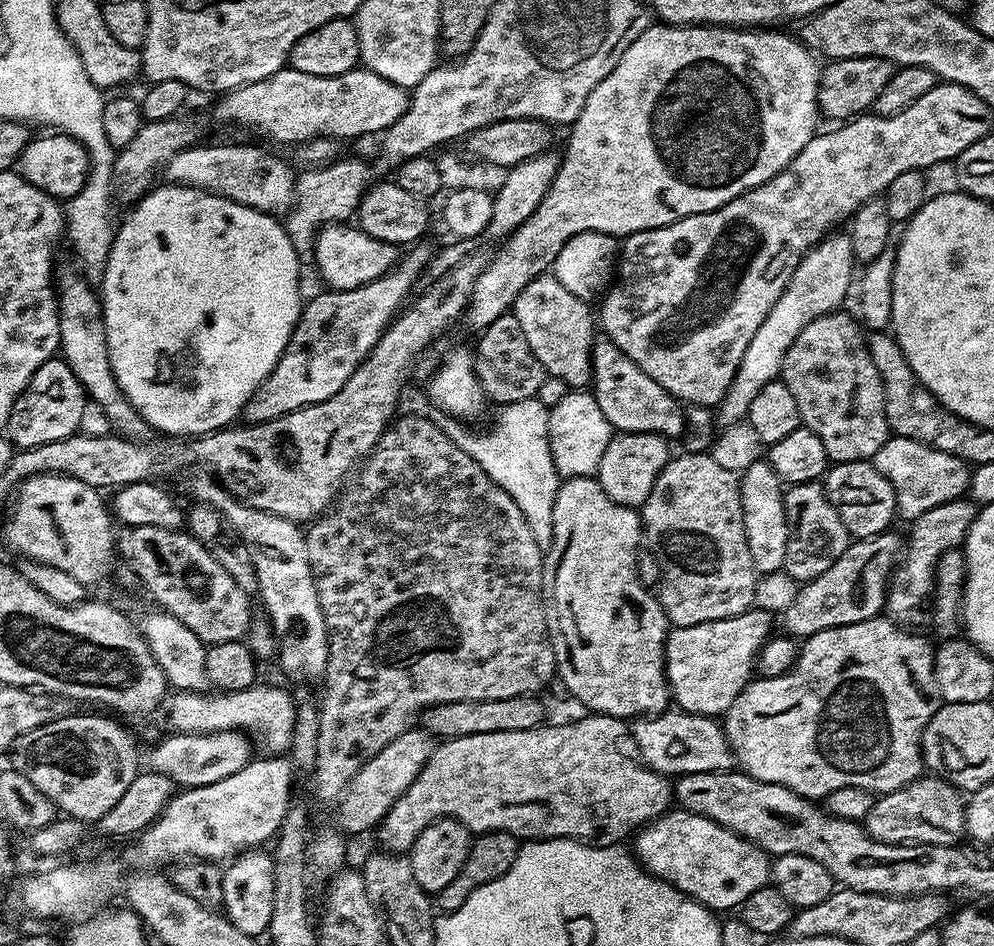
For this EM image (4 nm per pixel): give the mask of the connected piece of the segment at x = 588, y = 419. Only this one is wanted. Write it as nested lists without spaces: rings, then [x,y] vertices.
[[[568,390],[561,401],[550,408],[548,414],[548,442],[552,461],[561,477],[595,477],[598,466],[602,462],[602,454],[606,454],[606,446],[612,440],[613,435],[614,430],[610,426],[610,422],[606,422],[606,414],[602,414],[602,410],[598,410],[598,402],[591,391]]]

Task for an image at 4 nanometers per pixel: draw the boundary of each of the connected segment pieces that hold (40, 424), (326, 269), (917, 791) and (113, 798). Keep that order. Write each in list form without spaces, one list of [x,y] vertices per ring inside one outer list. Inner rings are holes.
[[[53,358],[46,361],[30,378],[28,389],[14,402],[6,435],[17,449],[42,446],[46,442],[58,442],[58,438],[77,435],[84,408],[89,404],[82,382],[70,370],[68,361]]]
[[[329,224],[316,235],[314,264],[320,267],[320,276],[328,283],[325,285],[337,292],[354,290],[358,286],[374,282],[378,277],[393,271],[397,263],[397,245],[384,244],[381,240],[370,238],[370,234],[360,231],[359,227]]]
[[[924,774],[898,790],[873,799],[866,831],[875,840],[887,844],[952,844],[955,836],[964,832],[965,803],[965,797],[953,784],[935,774]]]
[[[73,714],[51,720],[48,724],[22,734],[10,749],[11,767],[26,774],[26,778],[30,778],[30,782],[34,782],[34,786],[38,786],[38,790],[46,794],[46,798],[50,798],[50,802],[54,802],[64,816],[72,816],[75,820],[95,822],[102,818],[102,814],[111,810],[118,798],[126,794],[130,782],[134,782],[142,768],[142,752],[140,756],[135,738],[122,725],[115,724],[114,721],[107,720],[112,718],[104,716]]]

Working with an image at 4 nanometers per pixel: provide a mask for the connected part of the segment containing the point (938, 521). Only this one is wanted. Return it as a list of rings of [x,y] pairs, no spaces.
[[[970,498],[951,500],[942,506],[934,506],[934,510],[926,510],[926,514],[918,514],[918,518],[910,521],[912,528],[906,532],[906,543],[902,548],[902,555],[892,570],[892,578],[888,586],[886,601],[887,619],[895,624],[912,630],[916,624],[925,623],[926,604],[930,596],[930,573],[936,564],[952,548],[960,548],[964,543],[966,534],[974,522],[978,506]]]

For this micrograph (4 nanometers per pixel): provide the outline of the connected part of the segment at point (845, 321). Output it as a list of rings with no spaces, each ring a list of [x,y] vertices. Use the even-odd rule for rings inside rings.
[[[837,310],[825,316],[814,318],[814,322],[810,322],[810,326],[806,326],[798,334],[798,338],[794,338],[794,342],[790,348],[786,350],[786,358],[780,367],[779,379],[783,380],[784,385],[790,390],[790,394],[794,394],[794,402],[798,402],[798,414],[800,415],[801,425],[809,428],[814,434],[818,434],[818,438],[822,438],[822,446],[826,450],[826,454],[832,464],[858,462],[859,460],[871,461],[872,456],[878,454],[880,447],[888,440],[890,429],[886,422],[886,414],[884,413],[884,387],[882,386],[882,378],[878,374],[878,366],[874,366],[874,360],[870,358],[868,345],[865,337],[862,335],[861,325],[858,323],[855,315],[851,314],[851,316],[847,316],[844,310]]]

